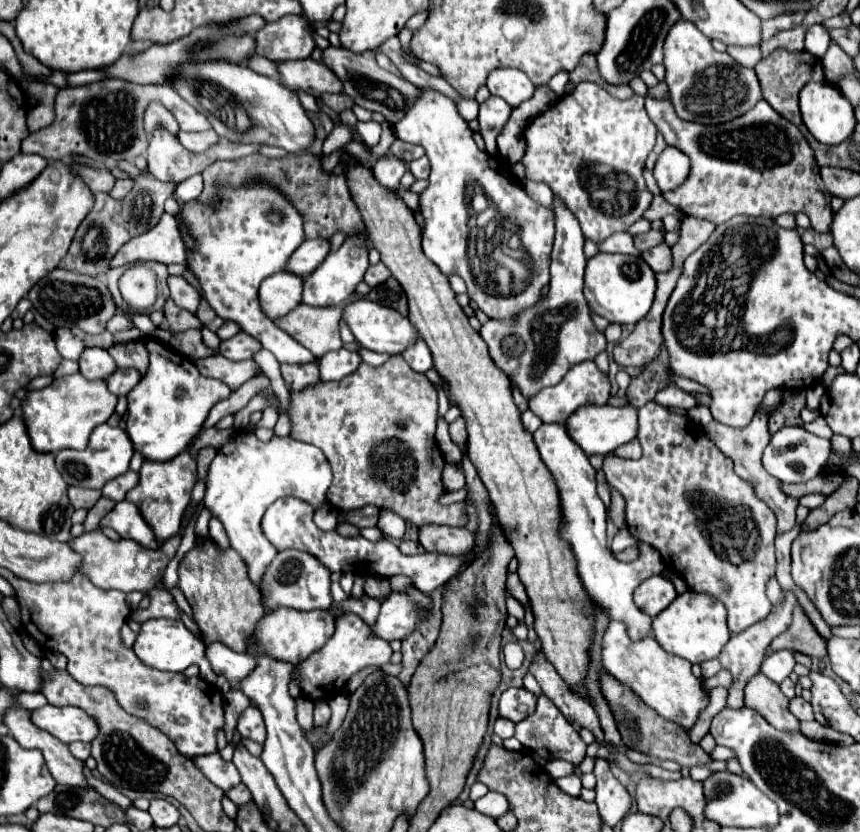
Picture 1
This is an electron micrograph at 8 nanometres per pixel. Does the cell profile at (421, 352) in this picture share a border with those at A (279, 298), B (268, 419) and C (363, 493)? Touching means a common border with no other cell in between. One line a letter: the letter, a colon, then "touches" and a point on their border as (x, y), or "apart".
A: apart
B: apart
C: touches (410, 366)

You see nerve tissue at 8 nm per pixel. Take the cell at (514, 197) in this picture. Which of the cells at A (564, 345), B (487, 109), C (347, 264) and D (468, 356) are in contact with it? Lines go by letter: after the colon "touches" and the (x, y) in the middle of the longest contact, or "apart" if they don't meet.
A: touches (552, 246)
B: touches (489, 153)
C: apart
D: touches (430, 258)

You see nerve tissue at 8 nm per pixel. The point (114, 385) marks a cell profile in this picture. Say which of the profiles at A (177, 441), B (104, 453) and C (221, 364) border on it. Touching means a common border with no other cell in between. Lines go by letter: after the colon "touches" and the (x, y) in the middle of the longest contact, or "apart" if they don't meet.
A: touches (136, 386)
B: apart
C: apart

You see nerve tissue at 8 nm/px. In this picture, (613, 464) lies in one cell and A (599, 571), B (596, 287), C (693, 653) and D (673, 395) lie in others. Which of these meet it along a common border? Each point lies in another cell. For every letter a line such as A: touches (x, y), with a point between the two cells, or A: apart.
A: touches (656, 551)
B: apart
C: touches (720, 601)
D: touches (660, 404)

